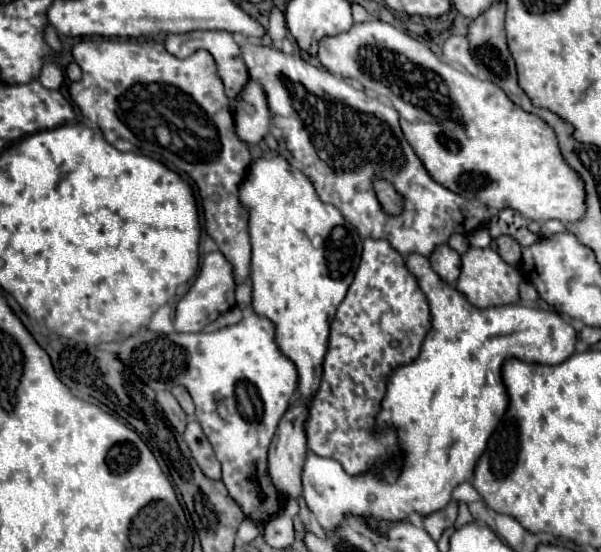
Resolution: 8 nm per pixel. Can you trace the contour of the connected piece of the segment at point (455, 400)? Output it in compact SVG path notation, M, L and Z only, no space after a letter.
M410 253L408 257L404 257L404 261L430 303L432 329L428 331L422 343L422 351L418 359L412 361L410 365L398 367L390 375L388 391L382 401L382 411L378 415L378 427L390 425L398 431L400 445L406 453L406 465L402 469L402 475L394 483L388 483L384 479L378 479L372 471L352 477L344 473L338 461L316 457L316 453L308 451L306 463L302 469L302 485L304 485L302 495L310 511L326 531L336 529L346 515L372 515L388 521L400 521L414 511L420 515L428 515L432 511L444 509L444 505L452 499L454 487L460 485L462 481L472 479L476 461L484 453L488 437L492 435L492 431L496 429L500 417L508 407L508 395L500 377L502 363L514 357L530 363L558 365L576 351L578 333L556 311L524 307L520 303L478 309L470 305L454 289L454 285L448 285L442 281L432 271L430 261L426 257L418 253Z

